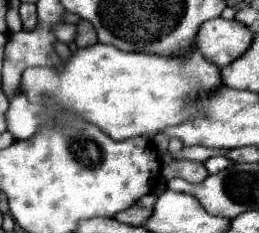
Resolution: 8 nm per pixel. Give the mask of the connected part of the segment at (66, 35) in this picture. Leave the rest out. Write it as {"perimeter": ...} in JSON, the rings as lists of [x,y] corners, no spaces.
{"perimeter":[[[58,24],[58,26],[54,26],[54,34],[56,34],[56,38],[60,42],[70,44],[76,38],[76,26],[72,26],[72,24]]]}

